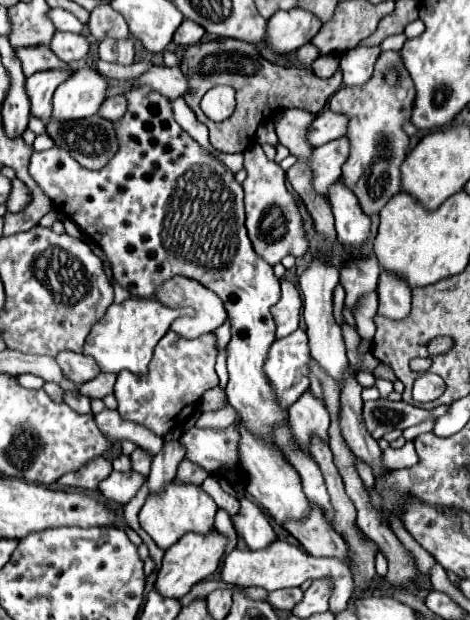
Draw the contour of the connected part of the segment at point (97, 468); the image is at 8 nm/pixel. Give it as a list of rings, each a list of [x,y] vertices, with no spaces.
[[[97,457],[95,461],[87,463],[83,469],[75,471],[75,473],[67,473],[63,475],[57,483],[59,485],[71,485],[77,489],[85,489],[85,491],[95,491],[99,487],[99,483],[113,471],[111,461],[107,461],[105,457]]]

